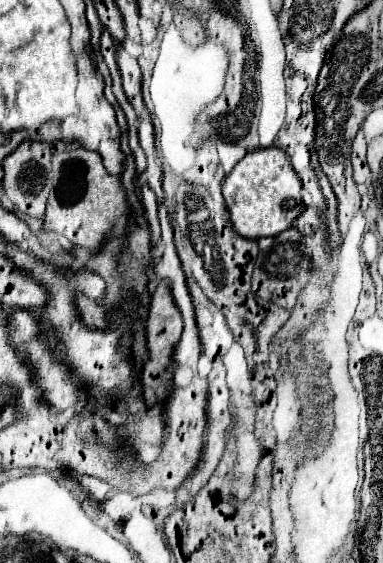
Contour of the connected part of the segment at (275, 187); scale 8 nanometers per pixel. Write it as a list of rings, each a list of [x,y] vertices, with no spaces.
[[[276,147],[246,153],[246,157],[236,163],[236,167],[222,185],[222,193],[234,229],[248,239],[276,237],[288,227],[292,227],[292,223],[304,211],[300,189],[300,179],[292,169],[290,159],[284,151]]]

